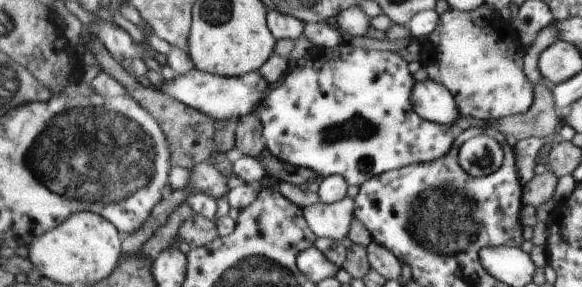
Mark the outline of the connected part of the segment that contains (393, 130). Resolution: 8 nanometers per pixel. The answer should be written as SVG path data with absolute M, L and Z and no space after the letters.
M343 43L333 49L324 49L322 55L315 56L311 61L311 56L306 54L301 57L294 65L290 72L286 75L282 84L277 86L264 99L264 102L258 107L257 114L264 127L264 139L269 152L277 159L292 165L293 167L311 168L315 173L327 178L333 175L341 175L351 186L355 185L359 188L374 178L375 176L384 174L393 169L399 169L411 164L422 164L423 162L433 162L437 158L443 158L449 154L449 150L453 148L453 142L456 138L451 132L451 126L438 124L420 118L414 110L414 103L411 96L414 93L415 78L411 74L409 62L406 62L396 52L387 50L365 50L359 47L353 47L349 43Z

